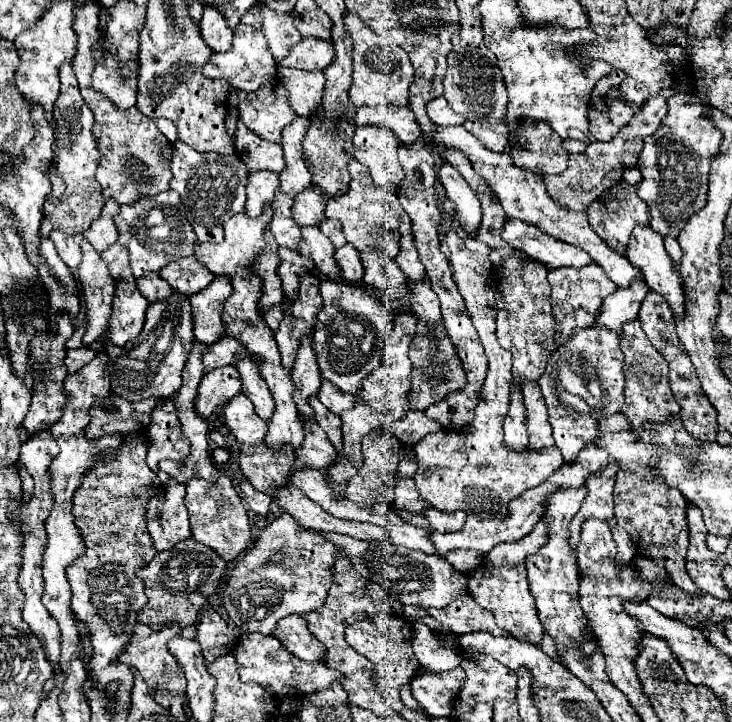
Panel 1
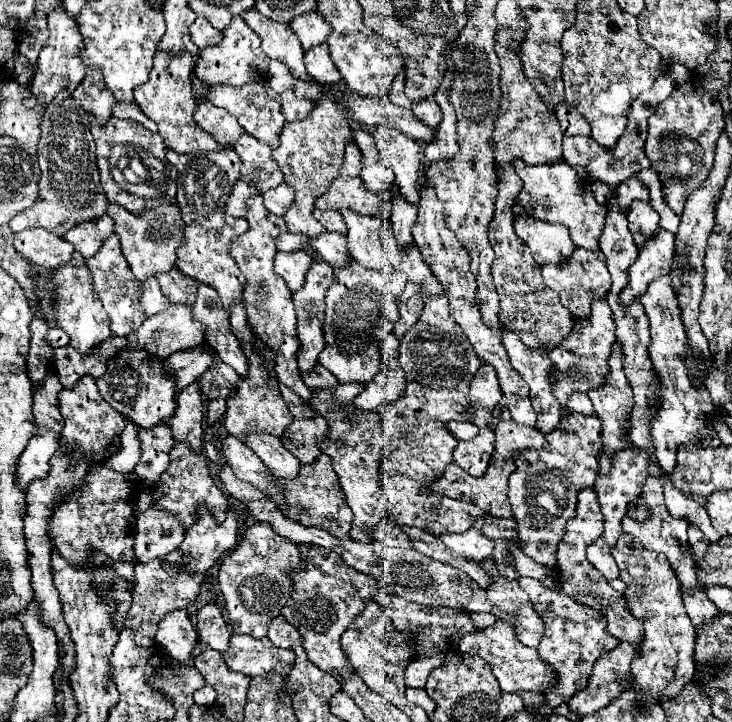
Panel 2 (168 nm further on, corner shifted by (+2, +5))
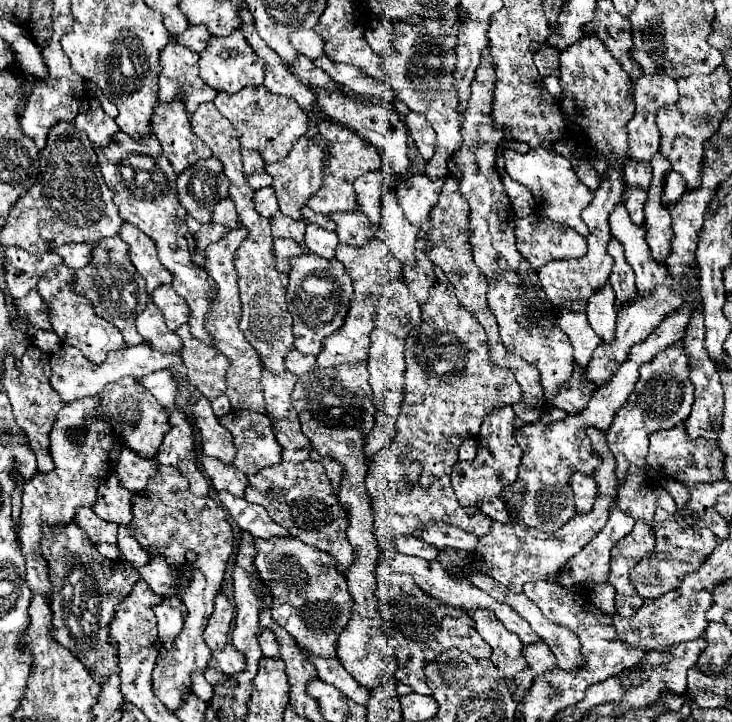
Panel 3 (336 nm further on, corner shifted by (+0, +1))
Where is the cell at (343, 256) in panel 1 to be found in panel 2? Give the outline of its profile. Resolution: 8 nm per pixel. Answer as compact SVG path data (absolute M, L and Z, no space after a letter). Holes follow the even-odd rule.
M322 232L320 236L310 240L310 246L318 252L322 260L338 268L338 264L346 264L346 260L352 260L348 248L346 248L346 234L340 232Z

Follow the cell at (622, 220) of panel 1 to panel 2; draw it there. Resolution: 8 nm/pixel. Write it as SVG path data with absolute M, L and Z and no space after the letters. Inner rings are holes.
M632 176L630 180L624 180L622 184L618 184L616 194L618 194L618 204L624 212L628 212L628 206L634 200L648 200L648 188L638 176Z

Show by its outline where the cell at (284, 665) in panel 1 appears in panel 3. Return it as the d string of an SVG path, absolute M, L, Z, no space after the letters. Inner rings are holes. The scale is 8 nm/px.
M228 644L224 650L212 652L212 660L210 660L208 666L234 676L234 674L244 672L244 668L246 668L246 656L240 654L232 644Z

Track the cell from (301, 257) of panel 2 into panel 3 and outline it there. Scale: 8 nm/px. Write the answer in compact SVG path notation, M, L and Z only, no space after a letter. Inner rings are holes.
M274 240L274 252L276 252L276 270L280 272L290 272L290 258L304 254L302 246L296 244L294 240Z

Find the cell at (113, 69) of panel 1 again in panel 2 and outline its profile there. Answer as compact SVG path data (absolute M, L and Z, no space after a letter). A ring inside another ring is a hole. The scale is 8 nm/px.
M86 72L84 82L72 92L72 96L80 102L82 110L92 114L98 124L106 124L106 120L112 116L112 106L116 100L106 92L106 84L102 84L100 72Z

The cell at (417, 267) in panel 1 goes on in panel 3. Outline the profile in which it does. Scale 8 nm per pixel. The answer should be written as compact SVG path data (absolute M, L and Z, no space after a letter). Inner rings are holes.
M424 174L408 176L402 182L398 182L396 198L400 208L404 210L404 216L410 220L410 224L420 228L428 220L428 214L438 200L440 186L442 186L440 180L432 182Z

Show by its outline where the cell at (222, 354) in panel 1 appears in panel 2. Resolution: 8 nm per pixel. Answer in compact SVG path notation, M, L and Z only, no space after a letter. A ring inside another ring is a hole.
M198 346L190 352L176 352L174 356L170 356L170 360L164 362L164 370L168 374L174 372L176 390L182 390L192 384L198 376L202 376L202 372L206 372L210 364L214 364L212 360L212 350L208 346Z

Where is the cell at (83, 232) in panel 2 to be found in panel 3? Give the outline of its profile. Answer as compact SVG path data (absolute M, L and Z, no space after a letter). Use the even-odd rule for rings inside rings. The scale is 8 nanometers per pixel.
M78 242L78 244L66 244L60 248L54 248L54 252L58 256L62 256L64 264L78 270L78 268L84 268L92 260L92 246L94 244L80 244Z

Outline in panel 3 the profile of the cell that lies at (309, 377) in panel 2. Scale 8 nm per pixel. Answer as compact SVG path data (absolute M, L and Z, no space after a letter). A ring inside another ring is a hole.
M290 350L286 356L286 368L296 374L296 376L304 376L308 372L316 372L318 364L316 364L316 356L302 356L298 350Z

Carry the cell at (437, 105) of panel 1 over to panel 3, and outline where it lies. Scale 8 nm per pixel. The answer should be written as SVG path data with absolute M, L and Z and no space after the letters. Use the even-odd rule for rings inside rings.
M410 112L406 116L406 126L408 126L408 130L410 130L422 158L430 160L432 154L434 154L436 134L432 132L432 126L428 124L428 120L424 120L424 116L420 116L420 112Z

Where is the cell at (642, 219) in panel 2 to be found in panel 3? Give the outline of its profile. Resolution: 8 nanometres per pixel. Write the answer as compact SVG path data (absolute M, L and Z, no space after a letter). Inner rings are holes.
M626 188L626 200L624 206L628 210L628 214L632 216L632 222L636 226L644 226L644 200L646 200L646 192L640 188Z

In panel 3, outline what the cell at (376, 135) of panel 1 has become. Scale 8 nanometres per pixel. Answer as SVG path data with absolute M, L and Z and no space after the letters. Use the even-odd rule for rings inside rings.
M382 170L364 174L360 178L354 180L354 188L356 188L356 200L358 206L362 208L362 212L370 218L372 224L380 224L382 220L382 204L380 204L380 194L384 190L386 184L386 174Z

